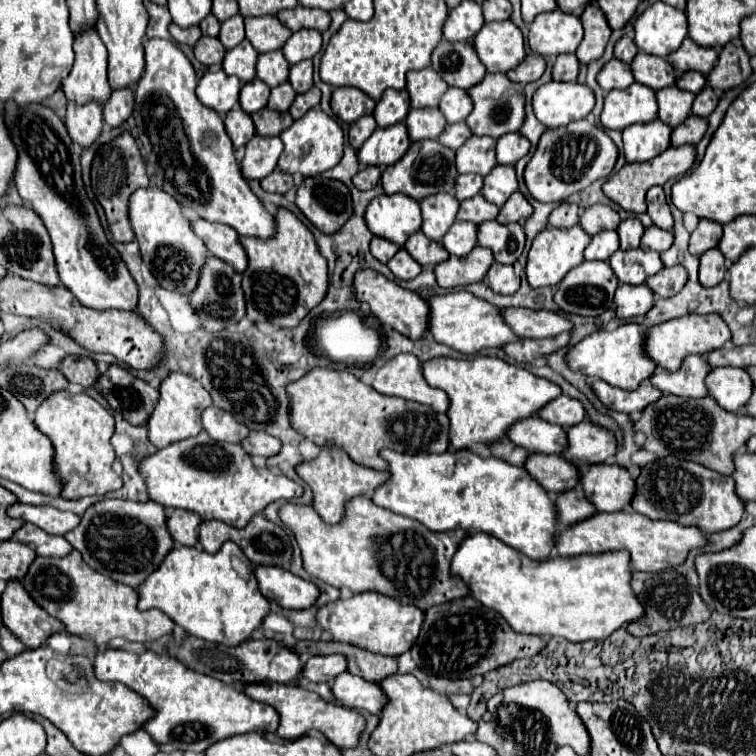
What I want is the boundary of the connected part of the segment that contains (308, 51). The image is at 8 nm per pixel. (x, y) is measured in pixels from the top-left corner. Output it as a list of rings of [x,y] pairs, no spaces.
[[[300,30],[294,32],[288,42],[284,44],[282,52],[290,64],[298,64],[302,60],[314,58],[322,48],[322,36],[316,30]]]

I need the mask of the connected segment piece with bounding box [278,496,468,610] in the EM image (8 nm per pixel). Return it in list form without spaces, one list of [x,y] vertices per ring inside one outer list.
[[[366,496],[348,500],[338,524],[326,524],[316,516],[312,506],[292,502],[284,504],[278,516],[292,530],[300,546],[304,570],[330,586],[348,588],[352,594],[366,590],[380,592],[400,604],[412,604],[422,610],[432,604],[468,596],[466,584],[454,580],[448,572],[460,540],[468,536],[464,530],[460,530],[460,534],[456,530],[432,532],[412,518],[376,506]]]

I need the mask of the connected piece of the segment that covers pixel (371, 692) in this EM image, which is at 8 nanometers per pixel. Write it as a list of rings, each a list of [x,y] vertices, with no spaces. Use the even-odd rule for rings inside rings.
[[[342,672],[332,682],[332,696],[348,708],[368,710],[370,714],[378,714],[386,704],[386,696],[380,692],[378,684],[368,682],[350,672]]]

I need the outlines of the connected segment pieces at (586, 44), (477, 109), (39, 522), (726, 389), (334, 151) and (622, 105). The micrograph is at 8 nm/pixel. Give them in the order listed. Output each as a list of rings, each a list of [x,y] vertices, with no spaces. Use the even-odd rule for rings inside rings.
[[[592,2],[584,10],[580,20],[584,24],[584,40],[580,42],[580,46],[576,50],[576,56],[578,56],[578,60],[582,64],[590,64],[594,60],[602,58],[612,30],[610,30],[610,26],[606,22],[604,12],[598,8],[596,2]]]
[[[486,74],[484,80],[476,86],[472,86],[468,90],[472,102],[474,102],[474,110],[470,112],[470,116],[466,118],[466,124],[470,126],[470,130],[476,136],[492,136],[492,138],[500,138],[508,132],[518,132],[520,126],[524,124],[524,116],[526,116],[526,96],[524,96],[524,88],[516,82],[510,82],[506,74]]]
[[[16,502],[12,506],[8,506],[8,516],[12,518],[20,518],[24,522],[32,522],[38,528],[42,528],[48,534],[64,534],[72,528],[76,528],[76,524],[80,522],[80,516],[74,512],[62,512],[54,506],[34,506],[34,504],[22,504]]]
[[[712,368],[706,376],[708,394],[728,412],[740,412],[752,394],[752,380],[742,368]]]
[[[314,108],[312,112],[306,112],[300,120],[296,120],[288,130],[280,134],[284,142],[284,152],[278,160],[278,168],[286,174],[300,172],[302,176],[318,176],[324,170],[334,168],[342,158],[342,146],[344,146],[344,132],[340,124],[326,116],[320,108]]]
[[[634,82],[626,90],[610,90],[604,100],[602,124],[604,128],[624,130],[630,124],[656,120],[656,92],[644,84]]]

